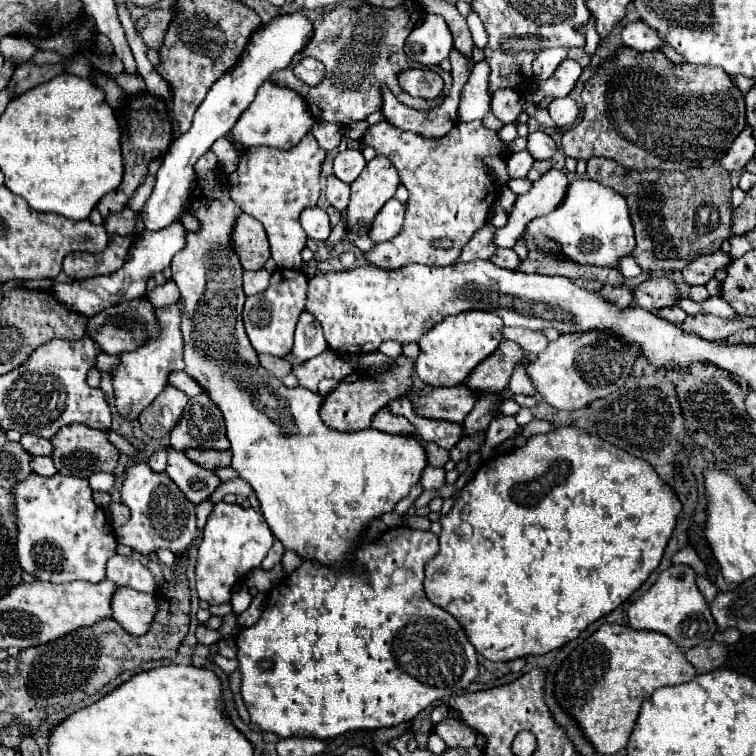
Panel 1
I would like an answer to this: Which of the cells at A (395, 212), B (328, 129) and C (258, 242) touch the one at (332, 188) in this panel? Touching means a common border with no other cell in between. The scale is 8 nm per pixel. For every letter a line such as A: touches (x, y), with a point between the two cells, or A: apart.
A: apart
B: apart
C: apart

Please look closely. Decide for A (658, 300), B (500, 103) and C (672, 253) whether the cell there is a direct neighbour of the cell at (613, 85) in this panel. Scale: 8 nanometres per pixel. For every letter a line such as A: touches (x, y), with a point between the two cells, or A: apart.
A: apart
B: apart
C: touches (651, 168)

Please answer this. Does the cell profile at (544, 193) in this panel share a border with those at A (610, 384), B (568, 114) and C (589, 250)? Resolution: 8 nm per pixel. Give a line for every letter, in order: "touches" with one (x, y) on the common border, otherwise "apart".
A: apart
B: apart
C: touches (549, 212)

